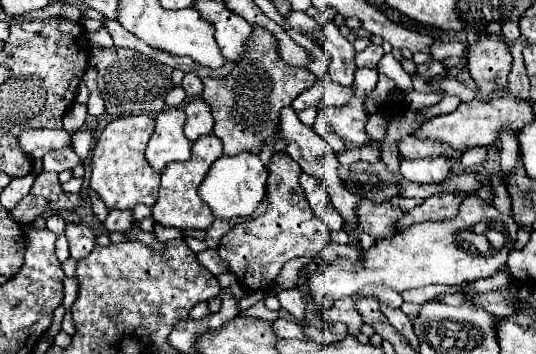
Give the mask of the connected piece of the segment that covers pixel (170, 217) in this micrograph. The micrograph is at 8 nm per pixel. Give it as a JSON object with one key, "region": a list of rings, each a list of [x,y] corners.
{"region":[[[204,135],[192,143],[192,155],[188,161],[174,161],[162,171],[160,197],[152,207],[152,217],[164,227],[176,229],[208,229],[214,221],[210,207],[198,197],[198,185],[204,181],[210,165],[224,155],[220,139],[216,135]]]}

